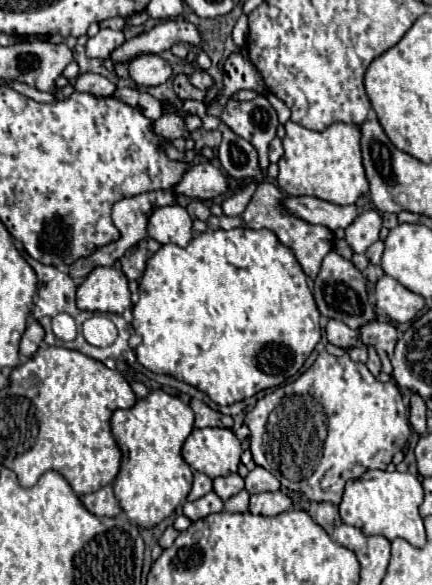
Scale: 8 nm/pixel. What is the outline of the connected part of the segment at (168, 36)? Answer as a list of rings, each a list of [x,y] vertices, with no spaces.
[[[183,18],[159,22],[153,30],[143,32],[139,36],[131,38],[129,42],[125,42],[121,48],[117,48],[117,52],[111,54],[111,58],[113,58],[113,62],[121,60],[121,62],[127,64],[133,56],[139,56],[139,54],[159,54],[163,50],[169,50],[177,42],[187,42],[187,44],[199,48],[201,69],[209,70],[211,60],[201,50],[201,32],[199,32],[199,28],[193,22],[183,20]]]

